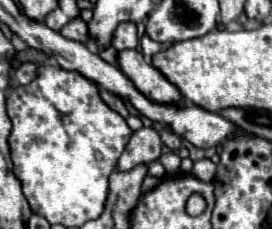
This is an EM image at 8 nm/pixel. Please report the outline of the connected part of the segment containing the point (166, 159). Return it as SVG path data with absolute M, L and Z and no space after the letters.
M174 152L162 154L159 160L167 173L173 173L180 169L181 159Z

